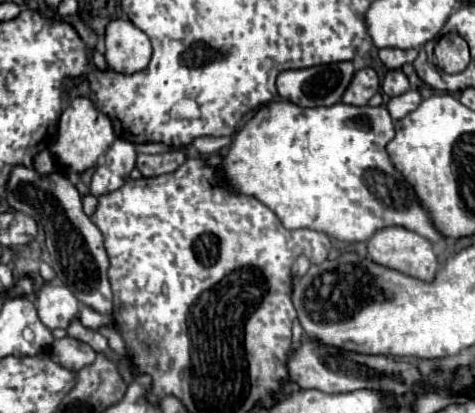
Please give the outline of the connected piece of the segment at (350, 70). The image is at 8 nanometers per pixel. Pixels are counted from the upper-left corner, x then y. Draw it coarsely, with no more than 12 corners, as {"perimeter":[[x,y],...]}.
{"perimeter":[[352,62],[278,74],[280,98],[332,106],[354,76]]}

